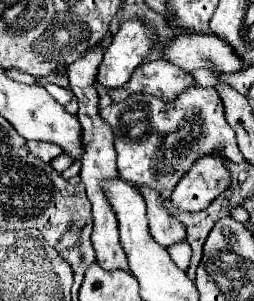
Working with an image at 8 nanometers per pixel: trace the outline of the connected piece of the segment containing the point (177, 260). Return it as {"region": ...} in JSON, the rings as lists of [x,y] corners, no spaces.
{"region":[[[182,240],[182,242],[174,244],[174,246],[170,246],[170,248],[168,248],[168,254],[170,254],[172,262],[174,262],[182,272],[188,270],[188,262],[190,262],[190,246],[188,246],[186,240]]]}

